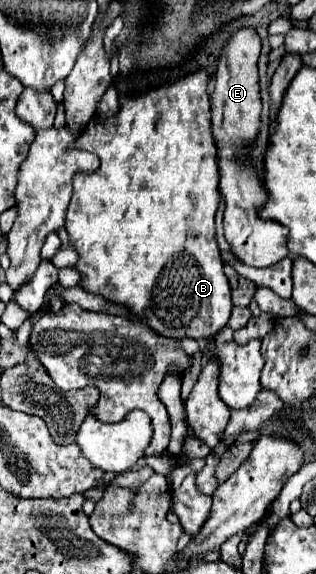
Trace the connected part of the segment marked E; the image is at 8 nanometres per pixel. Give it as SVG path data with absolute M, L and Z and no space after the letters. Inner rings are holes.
M252 27L238 29L222 47L216 67L216 85L212 93L212 135L218 147L220 195L224 197L224 235L232 251L244 265L270 267L288 257L286 237L288 229L278 221L264 221L260 207L266 205L268 193L258 177L254 165L240 157L244 155L260 131L260 91L258 91L258 55L260 37Z

